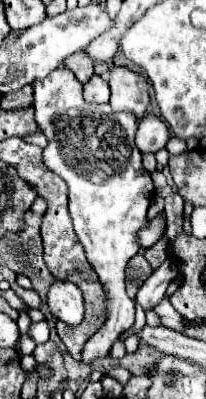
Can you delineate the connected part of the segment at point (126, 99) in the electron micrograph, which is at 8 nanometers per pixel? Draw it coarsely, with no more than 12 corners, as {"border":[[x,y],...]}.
{"border":[[110,70],[110,106],[138,120],[148,114],[144,76]]}

